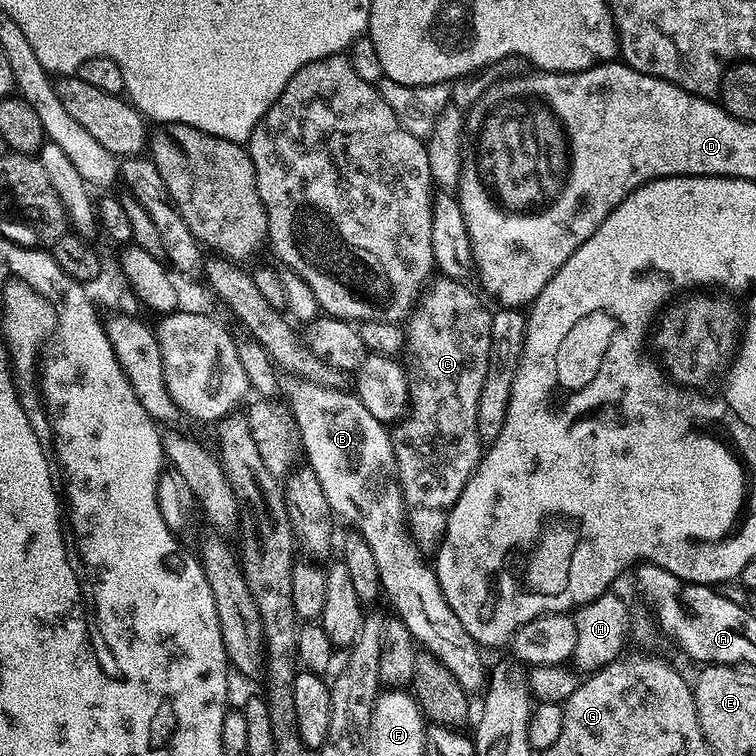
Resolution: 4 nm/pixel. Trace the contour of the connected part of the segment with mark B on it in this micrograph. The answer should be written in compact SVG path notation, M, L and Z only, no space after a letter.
M281 375L278 380L278 392L292 410L292 417L300 431L300 447L307 467L318 478L322 485L322 494L326 494L326 502L333 513L336 512L349 524L349 529L355 530L370 546L374 554L374 562L378 562L378 574L383 595L388 596L392 603L391 611L400 617L400 621L410 630L413 640L427 655L437 656L458 678L458 686L462 686L469 694L479 693L486 684L486 664L480 657L481 645L458 622L458 614L450 610L440 583L431 563L420 557L421 545L416 543L416 537L410 531L408 517L404 506L404 492L400 489L400 475L396 472L396 455L392 445L389 429L381 420L374 418L366 406L351 391L336 388L322 388L312 382L306 382L297 376Z

